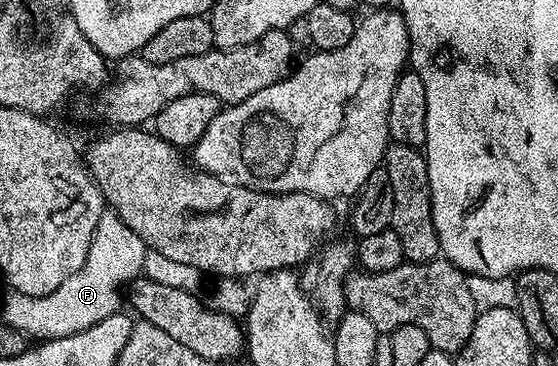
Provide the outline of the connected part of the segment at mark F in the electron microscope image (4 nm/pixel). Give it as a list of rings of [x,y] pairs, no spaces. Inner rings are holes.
[[[106,210],[98,218],[98,226],[82,267],[75,274],[70,274],[70,278],[66,278],[58,290],[46,294],[48,300],[36,296],[36,332],[31,339],[40,342],[66,338],[64,328],[68,328],[68,335],[78,334],[102,322],[102,318],[110,318],[121,311],[120,287],[130,285],[143,273],[144,259],[148,257],[149,251],[142,238],[138,238],[138,234],[134,234],[134,230],[130,230],[130,226],[126,226],[126,222],[122,222],[116,212]],[[40,304],[48,304],[47,312],[43,312],[44,332],[48,332],[45,339],[40,335]]]

